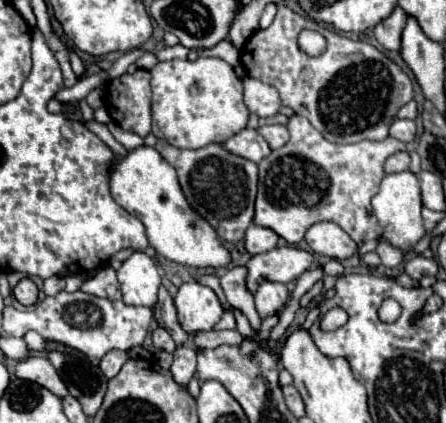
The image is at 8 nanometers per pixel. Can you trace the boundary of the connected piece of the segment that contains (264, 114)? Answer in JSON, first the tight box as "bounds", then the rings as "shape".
{"bounds":[242,76,280,118],"shape":[[[244,76],[242,84],[244,84],[244,104],[248,106],[250,112],[254,112],[260,118],[268,118],[280,110],[280,96],[274,86],[252,76]]]}

